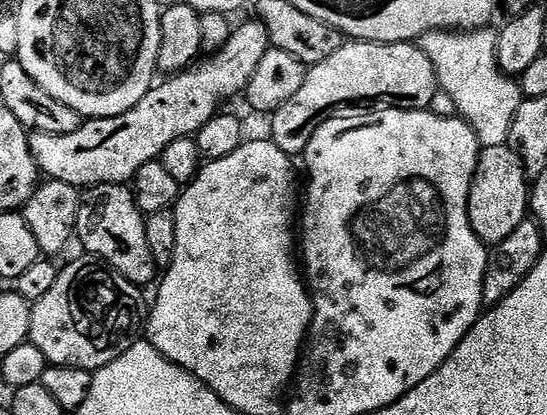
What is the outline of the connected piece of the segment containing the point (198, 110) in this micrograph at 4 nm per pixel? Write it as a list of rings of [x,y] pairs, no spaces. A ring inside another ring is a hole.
[[[252,19],[244,25],[236,24],[231,30],[229,39],[221,48],[194,62],[183,72],[163,79],[167,81],[160,80],[152,85],[145,99],[137,103],[137,107],[116,117],[84,120],[79,129],[69,135],[32,132],[29,136],[29,147],[33,151],[33,159],[37,163],[40,174],[44,178],[69,183],[76,187],[127,185],[134,182],[137,171],[141,171],[145,163],[160,160],[169,143],[177,143],[177,139],[194,137],[201,131],[201,127],[205,127],[205,123],[209,123],[209,119],[213,119],[216,113],[224,108],[223,101],[237,96],[238,93],[240,96],[246,90],[249,79],[253,79],[257,67],[261,67],[261,59],[265,59],[265,51],[269,48],[272,48],[272,43],[262,21]]]

